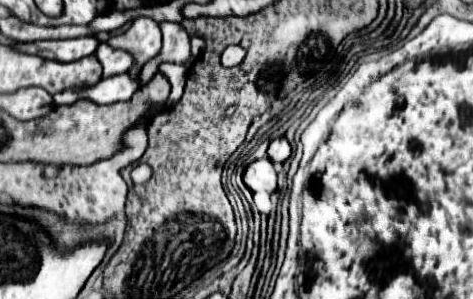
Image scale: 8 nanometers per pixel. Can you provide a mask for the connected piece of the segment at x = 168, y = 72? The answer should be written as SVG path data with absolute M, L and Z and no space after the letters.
M162 63L159 66L158 71L165 75L171 84L171 92L180 92L180 86L186 84L186 75L188 76L188 70L182 65L173 63Z

